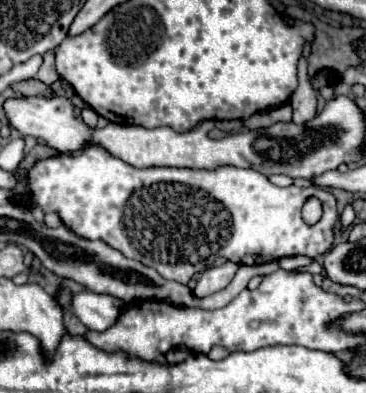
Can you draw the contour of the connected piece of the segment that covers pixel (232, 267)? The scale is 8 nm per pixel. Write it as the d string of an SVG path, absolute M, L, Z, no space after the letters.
M225 262L221 266L215 266L215 268L207 268L201 278L197 280L197 286L195 286L195 296L199 298L205 298L205 296L211 296L219 290L223 290L235 276L235 272L239 270L239 264L235 262Z

